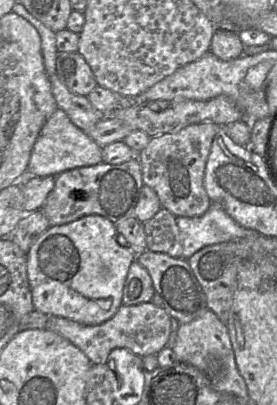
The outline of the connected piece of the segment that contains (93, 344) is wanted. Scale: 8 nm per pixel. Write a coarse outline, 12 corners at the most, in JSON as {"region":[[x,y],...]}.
{"region":[[151,301],[122,304],[85,325],[49,317],[45,329],[101,364],[116,348],[144,357],[167,346],[171,316]]}

